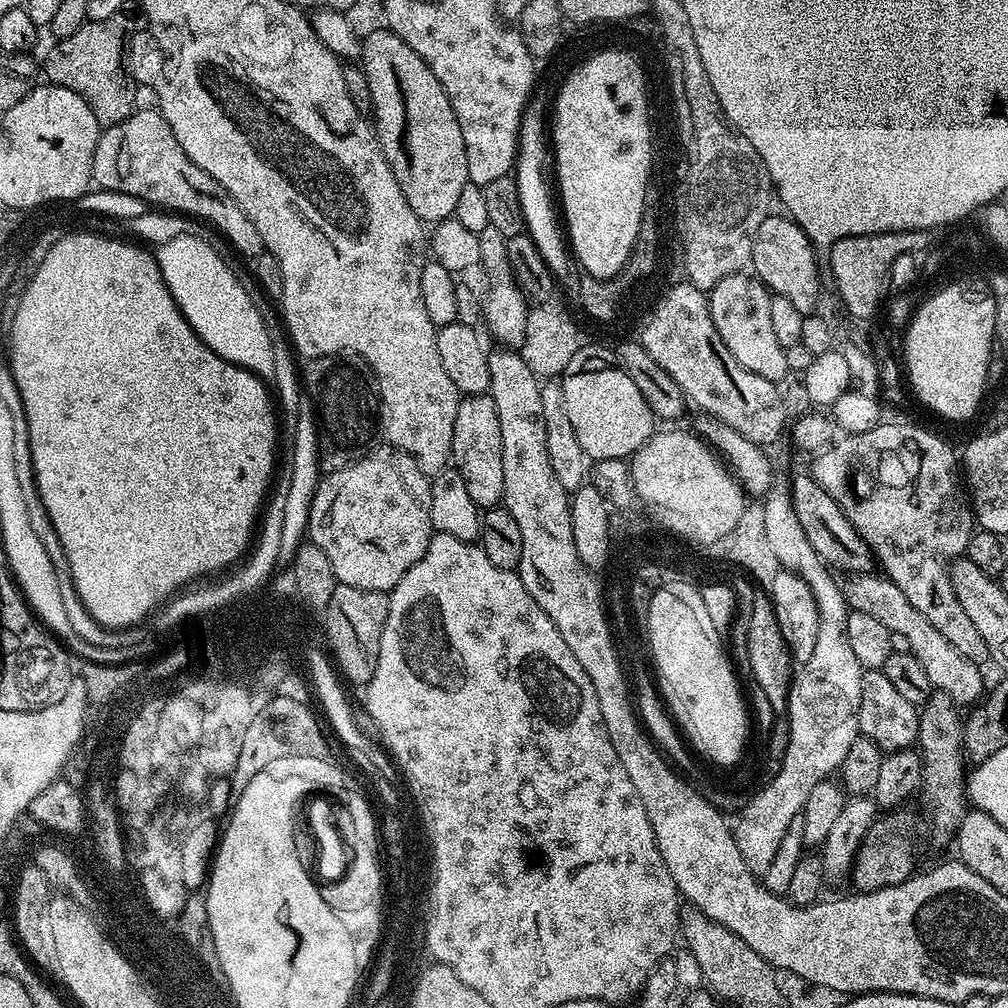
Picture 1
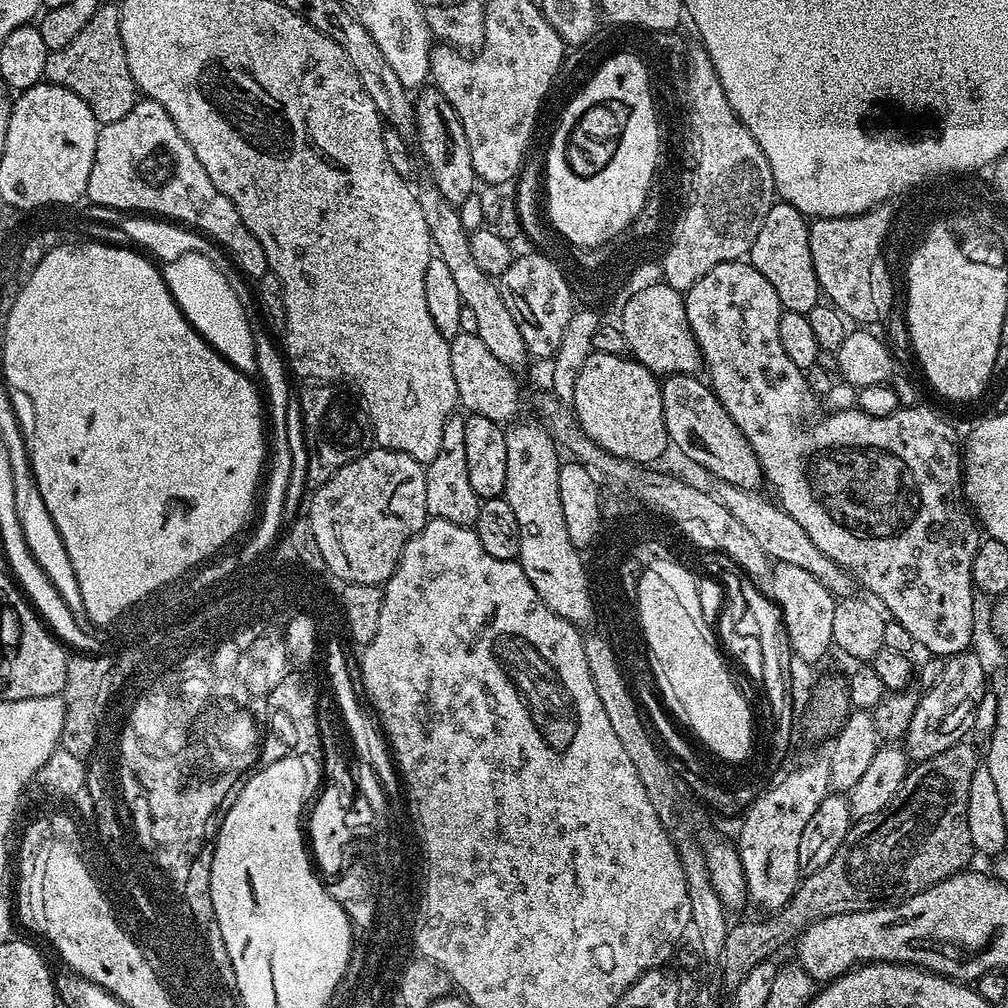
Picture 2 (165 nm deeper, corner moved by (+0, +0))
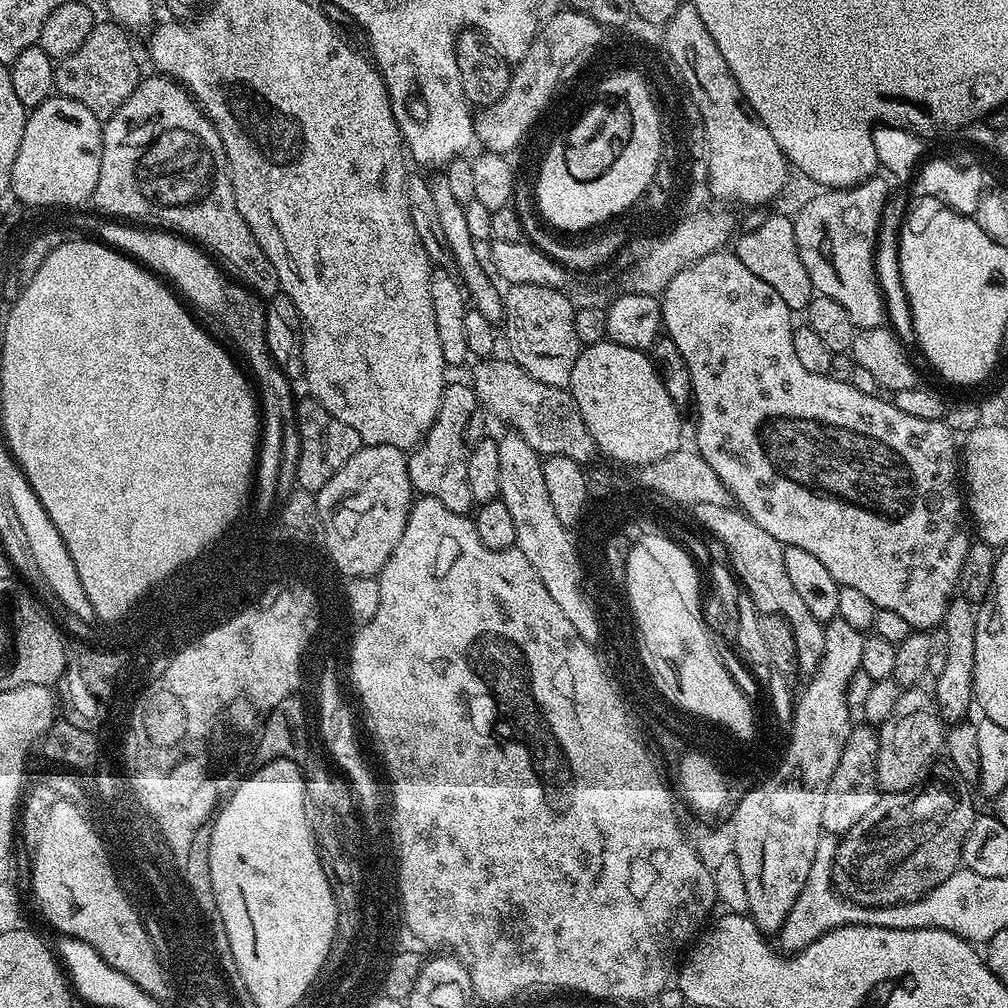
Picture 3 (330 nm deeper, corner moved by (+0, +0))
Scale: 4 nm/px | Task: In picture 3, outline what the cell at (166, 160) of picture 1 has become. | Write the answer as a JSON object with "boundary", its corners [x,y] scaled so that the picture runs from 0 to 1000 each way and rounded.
{"boundary":[[[162,73],[150,74],[140,78],[133,93],[102,124],[99,168],[97,181],[91,184],[90,205],[104,210],[107,216],[162,224],[209,251],[255,295],[275,293],[276,268],[236,212],[216,129],[181,84]]]}

